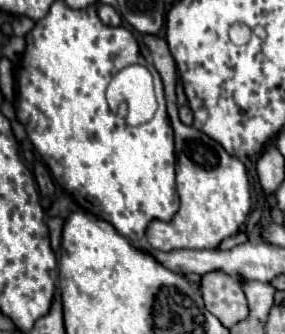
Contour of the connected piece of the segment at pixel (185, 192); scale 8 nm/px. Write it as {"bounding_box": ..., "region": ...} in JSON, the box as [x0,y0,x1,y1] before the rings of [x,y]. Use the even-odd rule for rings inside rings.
{"bounding_box":[145,36,251,252],"region":[[[145,36],[145,44],[153,52],[153,64],[161,74],[167,98],[167,112],[175,130],[175,152],[177,152],[177,194],[181,198],[181,206],[177,216],[171,222],[153,220],[149,224],[147,242],[157,252],[171,252],[179,248],[217,248],[225,238],[233,236],[247,220],[251,210],[251,182],[245,164],[231,156],[219,142],[203,134],[193,126],[185,126],[177,116],[177,98],[175,98],[175,60],[169,52],[165,38],[157,36],[157,40],[149,40]]]}

